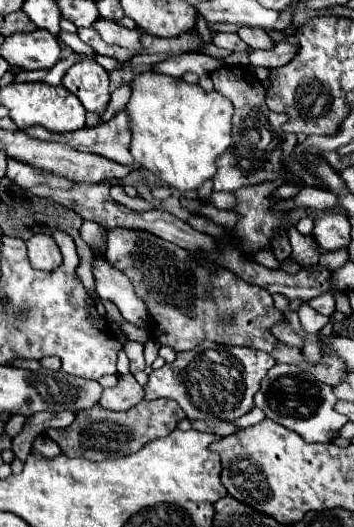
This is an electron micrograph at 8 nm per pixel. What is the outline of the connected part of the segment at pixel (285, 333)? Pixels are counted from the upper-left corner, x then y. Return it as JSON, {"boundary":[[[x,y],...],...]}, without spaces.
{"boundary":[[[284,321],[284,323],[280,323],[280,325],[276,325],[276,329],[272,329],[272,333],[276,333],[276,337],[280,339],[280,341],[284,341],[286,345],[296,345],[298,349],[302,349],[304,347],[304,343],[302,343],[302,337],[298,337],[292,329],[290,329],[290,325]]]}

